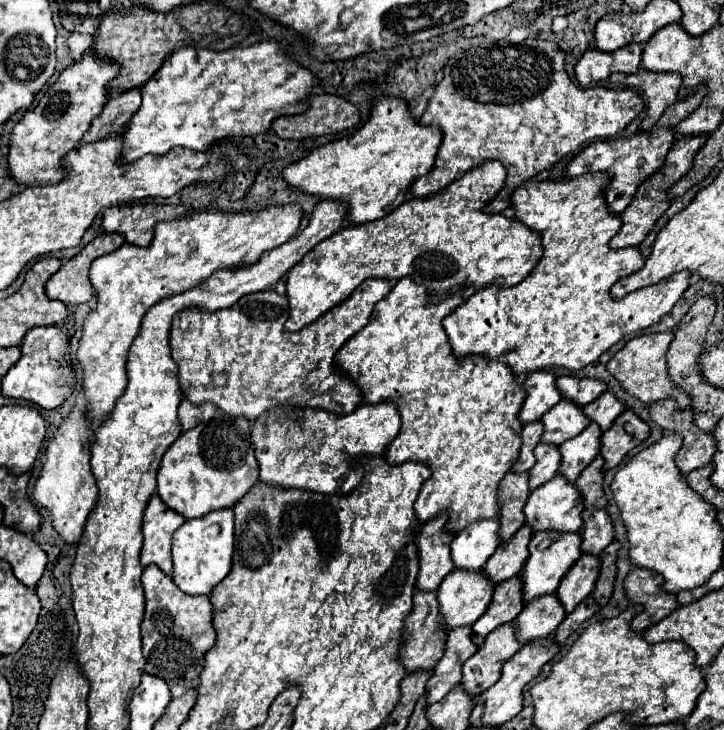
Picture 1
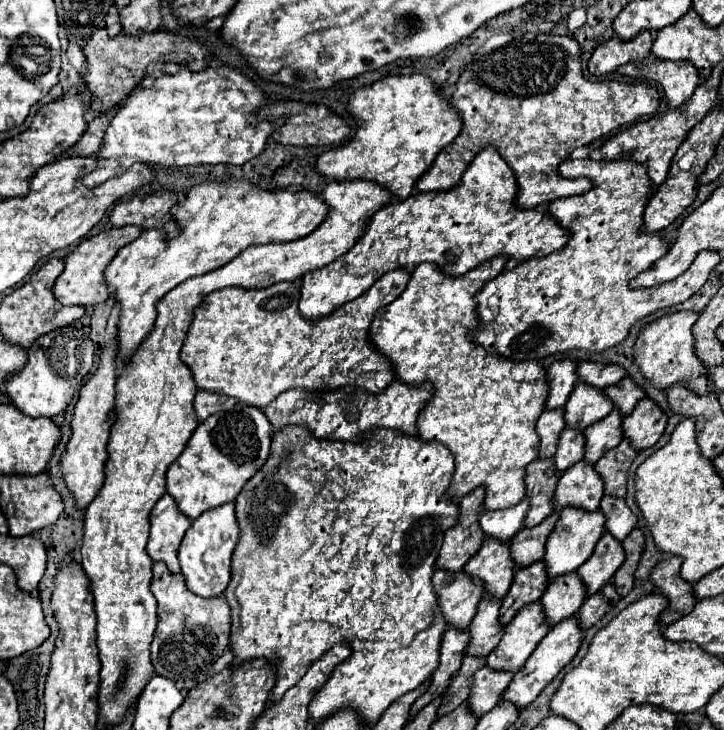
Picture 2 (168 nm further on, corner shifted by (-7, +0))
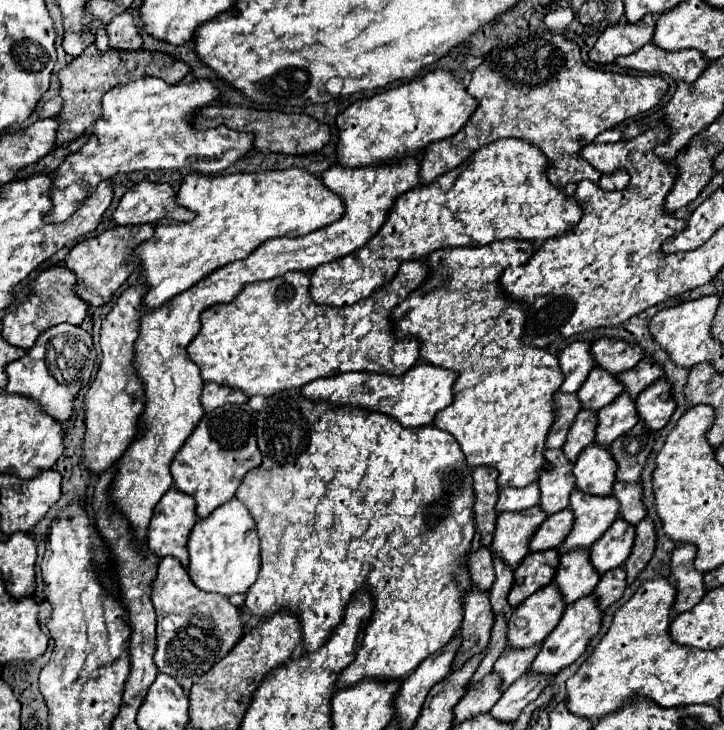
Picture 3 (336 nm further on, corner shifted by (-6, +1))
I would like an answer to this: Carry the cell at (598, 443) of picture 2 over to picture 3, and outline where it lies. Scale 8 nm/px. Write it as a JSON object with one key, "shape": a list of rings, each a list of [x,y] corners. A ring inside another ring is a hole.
{"shape":[[[627,392],[617,396],[609,406],[597,412],[597,436],[595,444],[609,446],[615,438],[629,432],[639,422],[635,402]]]}

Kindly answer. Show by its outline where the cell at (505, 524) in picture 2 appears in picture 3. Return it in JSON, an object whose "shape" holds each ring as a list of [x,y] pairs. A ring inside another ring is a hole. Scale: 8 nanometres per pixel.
{"shape":[[[533,482],[525,488],[503,488],[495,504],[497,512],[523,512],[539,504],[539,484]]]}

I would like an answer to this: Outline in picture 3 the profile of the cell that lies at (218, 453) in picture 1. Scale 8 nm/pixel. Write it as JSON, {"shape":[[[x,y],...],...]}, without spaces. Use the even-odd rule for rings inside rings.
{"shape":[[[247,402],[215,408],[201,418],[195,432],[171,462],[173,486],[195,498],[195,512],[199,518],[209,516],[217,506],[231,500],[243,476],[261,464],[261,452],[257,448],[257,436],[253,430],[255,416],[257,412]]]}

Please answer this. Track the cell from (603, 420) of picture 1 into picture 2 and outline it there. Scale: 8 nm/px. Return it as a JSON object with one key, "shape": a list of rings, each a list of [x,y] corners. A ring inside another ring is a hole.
{"shape":[[[624,377],[616,385],[610,385],[608,389],[604,389],[604,393],[612,399],[614,407],[618,407],[624,415],[632,413],[636,403],[642,397],[646,397],[646,391],[642,387],[638,387],[630,377]]]}

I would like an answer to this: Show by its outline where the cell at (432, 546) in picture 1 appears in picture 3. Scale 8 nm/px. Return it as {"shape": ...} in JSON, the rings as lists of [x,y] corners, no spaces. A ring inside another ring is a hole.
{"shape":[[[481,466],[473,472],[473,492],[475,492],[475,526],[483,538],[483,546],[489,546],[493,540],[495,528],[495,502],[497,502],[497,470]]]}

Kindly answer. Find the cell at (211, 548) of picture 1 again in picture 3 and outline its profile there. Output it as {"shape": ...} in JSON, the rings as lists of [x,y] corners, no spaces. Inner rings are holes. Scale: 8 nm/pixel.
{"shape":[[[231,498],[223,506],[215,508],[211,516],[197,520],[191,530],[189,542],[189,576],[193,584],[207,592],[219,592],[225,596],[243,594],[257,580],[260,570],[260,547],[258,534],[247,508]]]}

